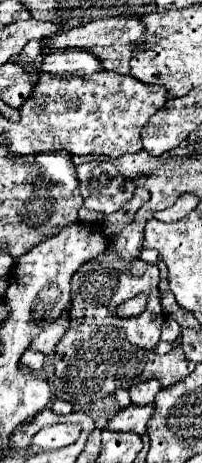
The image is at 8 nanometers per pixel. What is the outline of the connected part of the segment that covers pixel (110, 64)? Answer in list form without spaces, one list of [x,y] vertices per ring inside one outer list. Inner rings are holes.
[[[110,17],[110,19],[98,19],[98,21],[90,21],[84,27],[78,29],[70,29],[64,33],[54,35],[52,39],[46,41],[48,47],[80,47],[80,49],[88,49],[90,53],[98,55],[98,59],[102,61],[102,67],[106,71],[116,71],[116,73],[130,73],[130,59],[132,53],[138,51],[138,39],[144,37],[144,25],[140,19],[124,19],[124,17]]]

